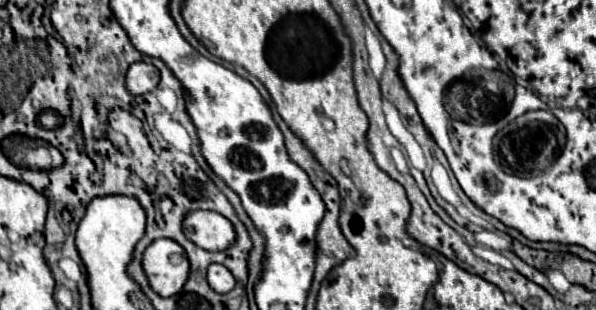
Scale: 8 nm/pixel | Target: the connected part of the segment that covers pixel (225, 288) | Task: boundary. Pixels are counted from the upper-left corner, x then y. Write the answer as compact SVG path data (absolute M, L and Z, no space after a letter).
M210 264L208 272L206 272L206 280L208 280L208 286L218 294L230 292L234 288L234 284L236 284L230 270L224 268L222 264Z

